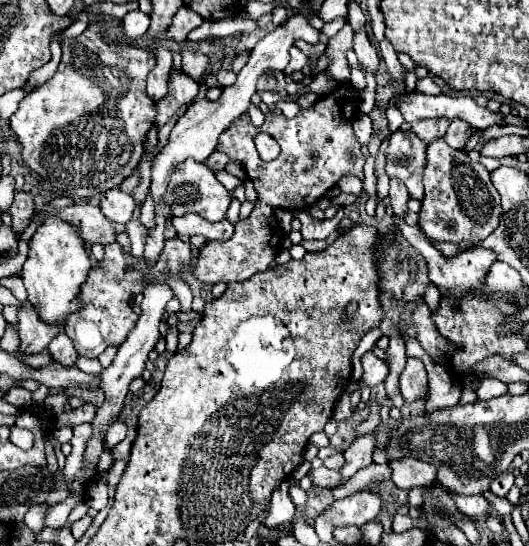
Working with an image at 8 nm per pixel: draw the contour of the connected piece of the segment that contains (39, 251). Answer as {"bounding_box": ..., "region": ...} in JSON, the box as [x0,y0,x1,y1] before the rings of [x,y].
{"bounding_box":[22,218,90,326],"region":[[[48,218],[30,238],[30,252],[22,266],[22,280],[28,292],[28,302],[36,308],[40,320],[56,326],[64,326],[66,318],[84,308],[80,302],[80,286],[90,272],[90,258],[84,250],[84,242],[76,228],[68,226],[60,218]]]}

